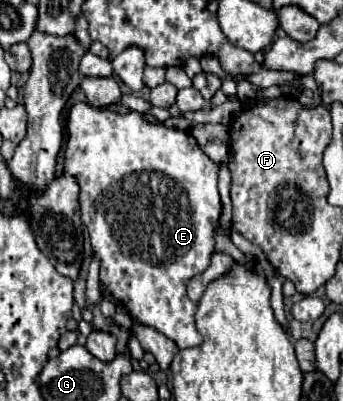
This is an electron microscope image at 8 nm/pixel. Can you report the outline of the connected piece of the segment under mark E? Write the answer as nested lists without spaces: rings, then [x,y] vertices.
[[[76,103],[70,109],[68,135],[70,135],[70,139],[68,139],[68,145],[66,145],[66,163],[64,163],[64,169],[66,169],[66,173],[78,177],[78,181],[80,181],[82,223],[86,225],[86,229],[90,233],[94,257],[100,259],[100,283],[104,285],[104,289],[116,301],[120,301],[120,305],[128,311],[128,315],[134,321],[138,321],[140,325],[146,325],[146,327],[152,327],[152,329],[160,331],[162,335],[172,339],[180,349],[200,345],[202,337],[200,337],[200,333],[196,331],[196,325],[194,325],[196,303],[192,303],[188,299],[188,295],[186,295],[186,283],[188,283],[190,277],[202,273],[210,265],[210,257],[214,253],[214,227],[216,227],[216,223],[220,219],[220,213],[222,213],[220,195],[218,195],[218,167],[204,155],[204,151],[200,149],[200,145],[196,143],[196,139],[188,131],[166,127],[162,123],[148,123],[136,111],[120,115],[116,111],[96,109],[92,105],[88,105],[88,103]]]

